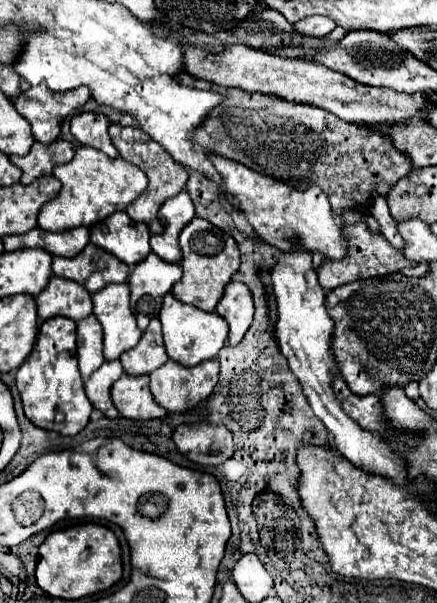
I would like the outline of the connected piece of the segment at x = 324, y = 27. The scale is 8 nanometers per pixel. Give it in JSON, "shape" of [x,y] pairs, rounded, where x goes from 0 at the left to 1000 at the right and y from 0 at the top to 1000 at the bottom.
{"shape":[[[707,27],[693,30],[675,40],[675,50],[684,50],[689,56],[712,56],[712,60],[748,60],[771,40],[757,30],[744,27]]]}

